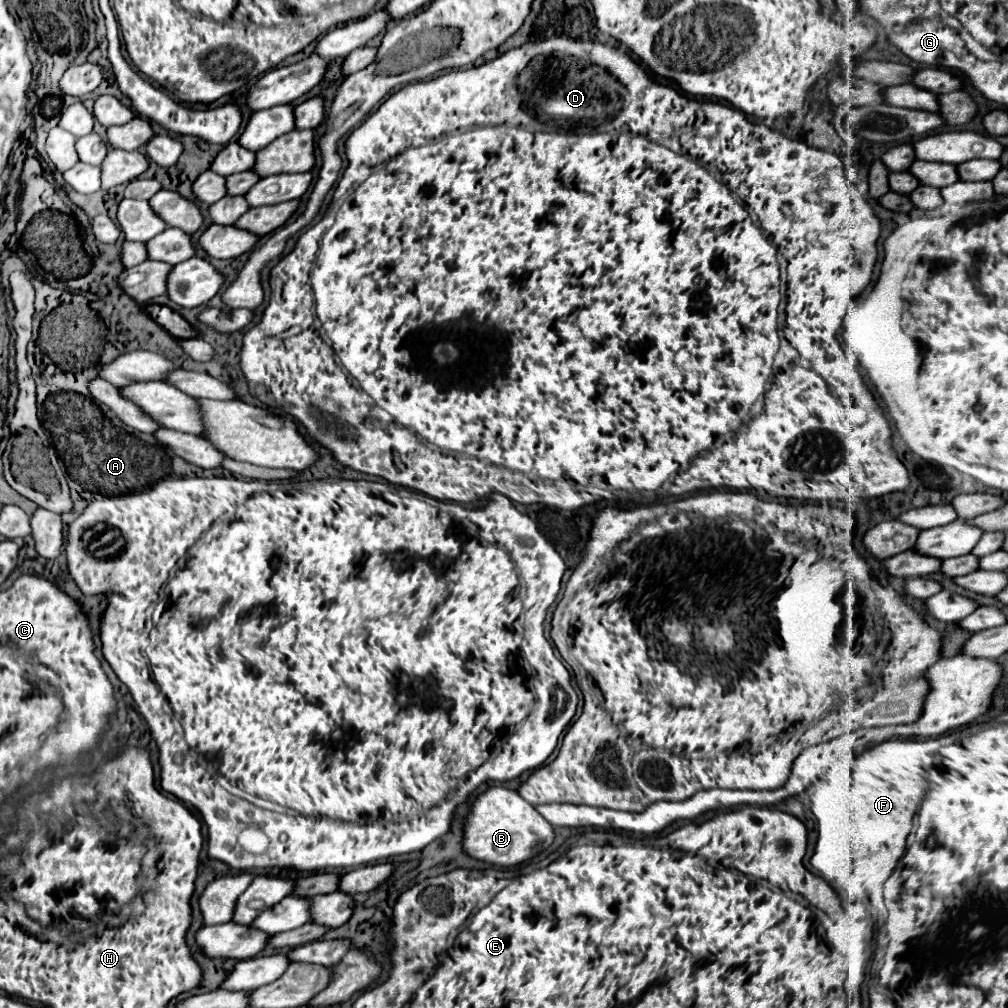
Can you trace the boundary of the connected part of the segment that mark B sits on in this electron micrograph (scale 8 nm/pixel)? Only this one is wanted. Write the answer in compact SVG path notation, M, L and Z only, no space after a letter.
M494 785L480 793L474 803L470 803L466 819L464 819L464 841L462 849L472 859L498 865L512 867L532 859L532 855L548 849L554 841L552 825L542 819L542 815L524 801L516 791Z

